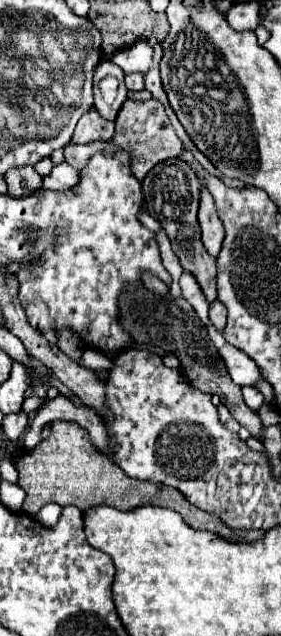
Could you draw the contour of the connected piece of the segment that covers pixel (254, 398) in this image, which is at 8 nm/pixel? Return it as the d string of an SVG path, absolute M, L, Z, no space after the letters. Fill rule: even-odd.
M253 386L243 387L242 394L244 396L244 402L246 402L254 412L264 404L264 396L262 396L262 393Z

